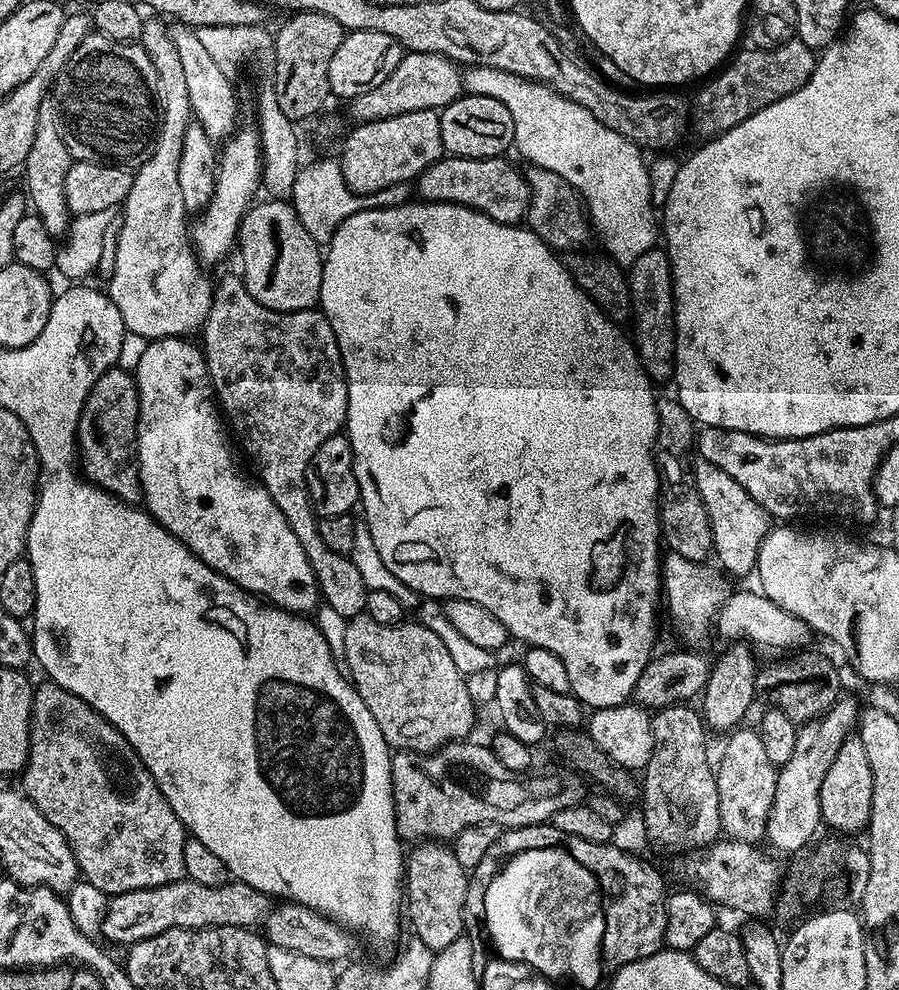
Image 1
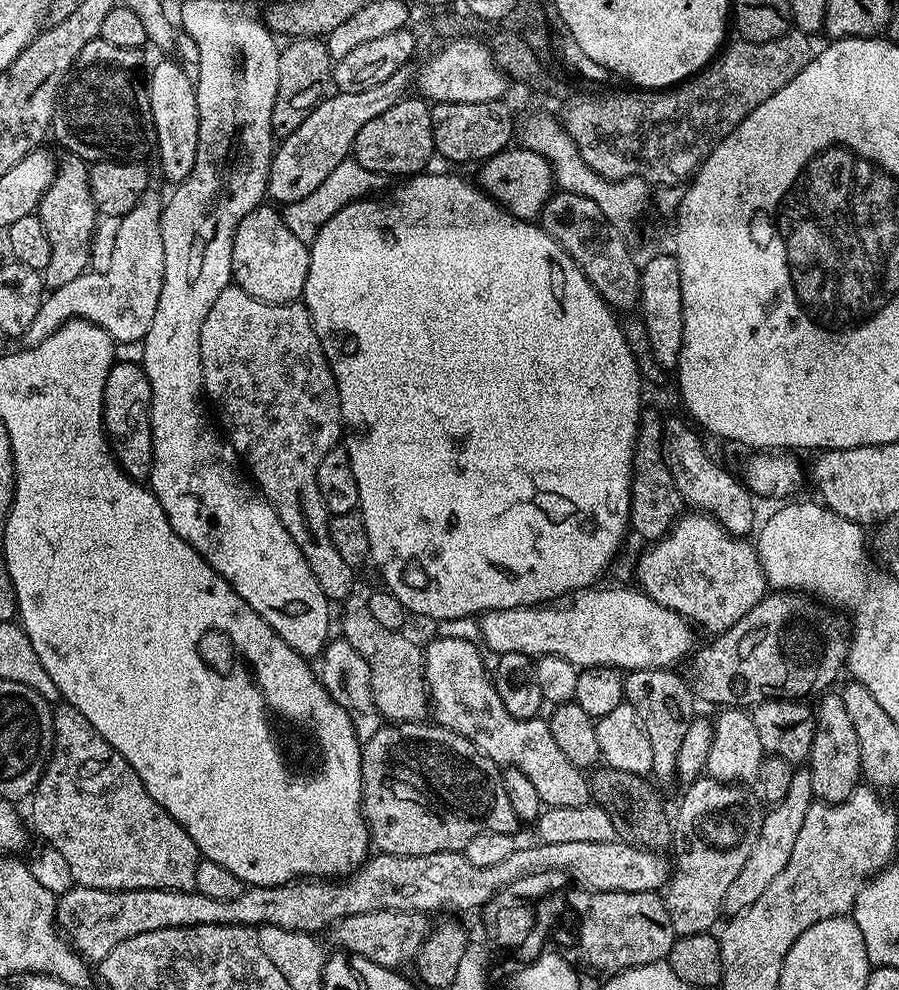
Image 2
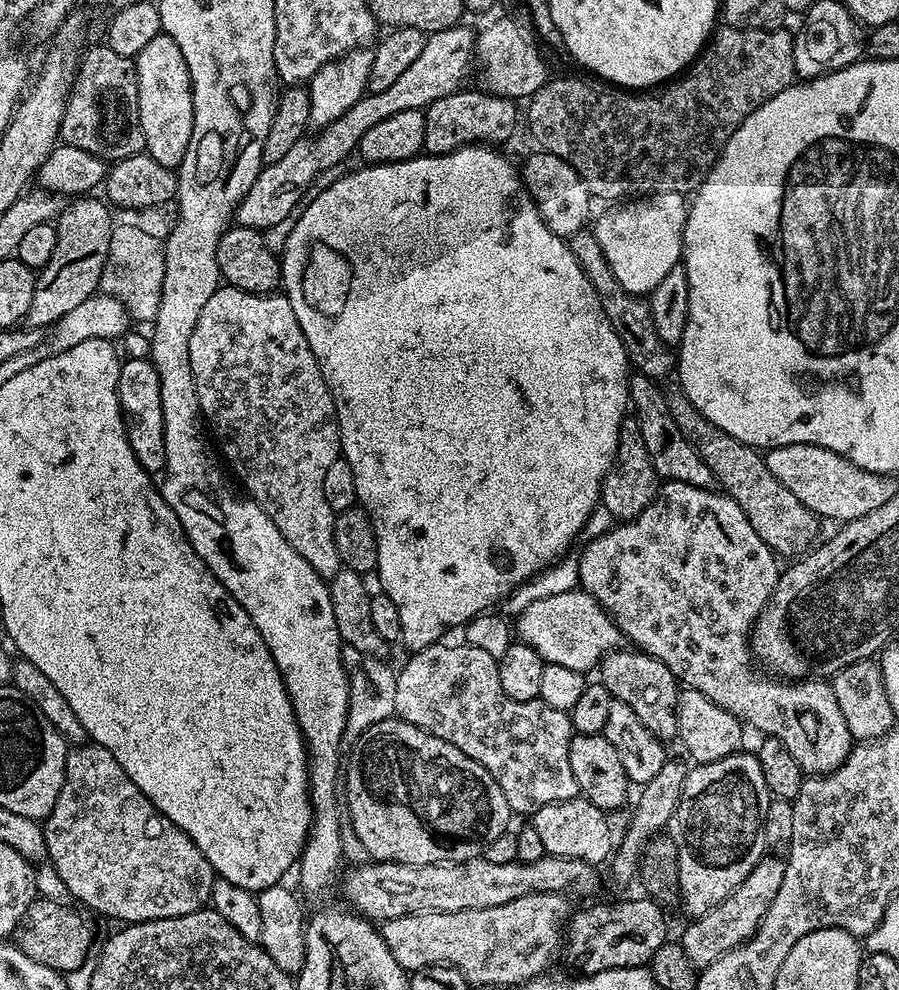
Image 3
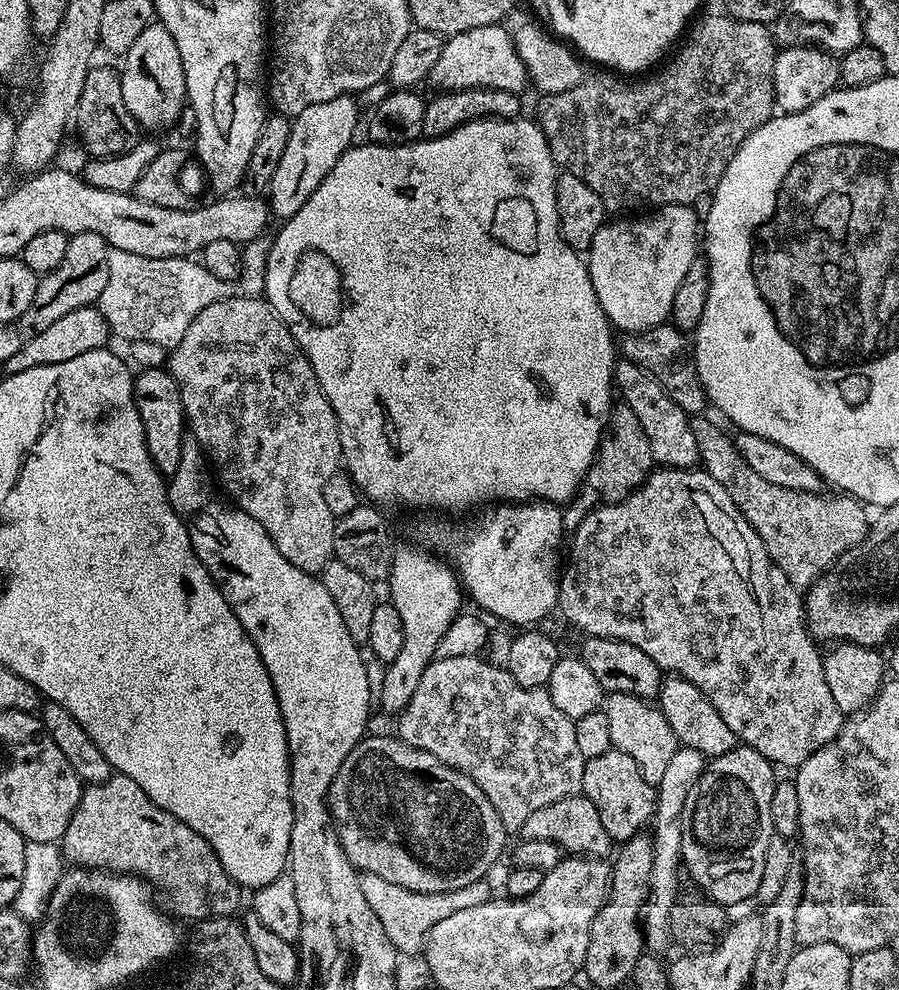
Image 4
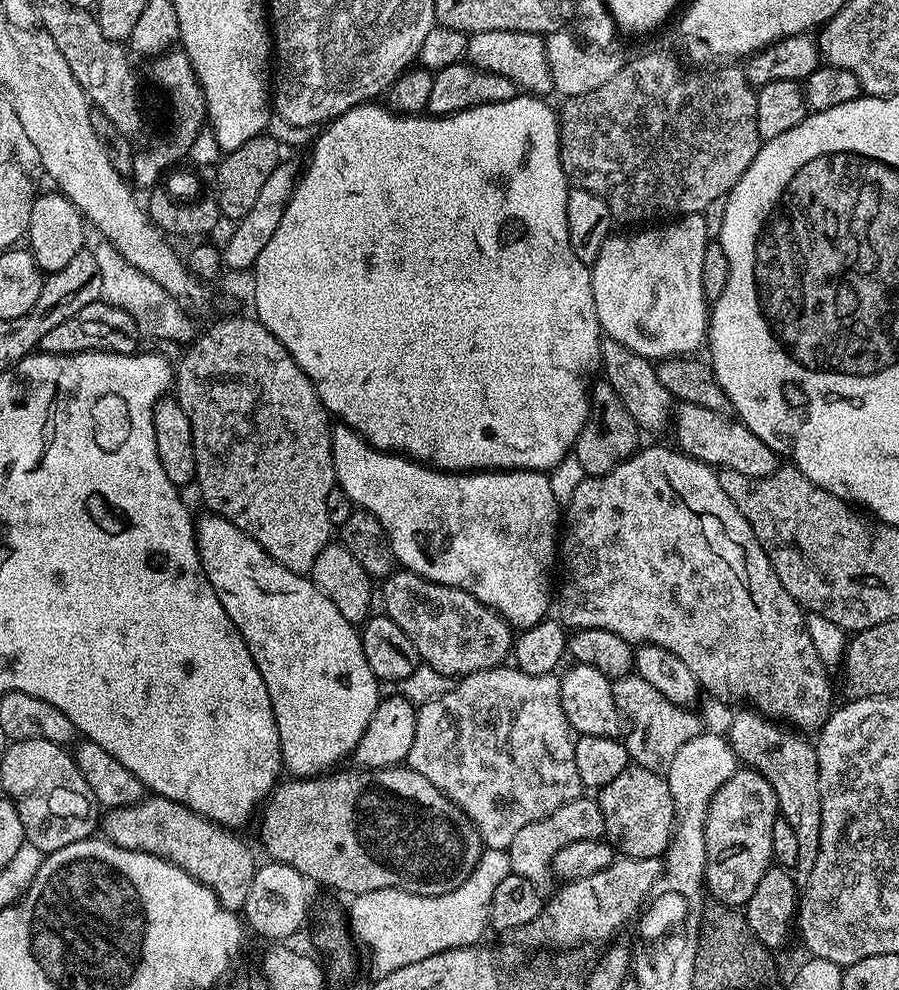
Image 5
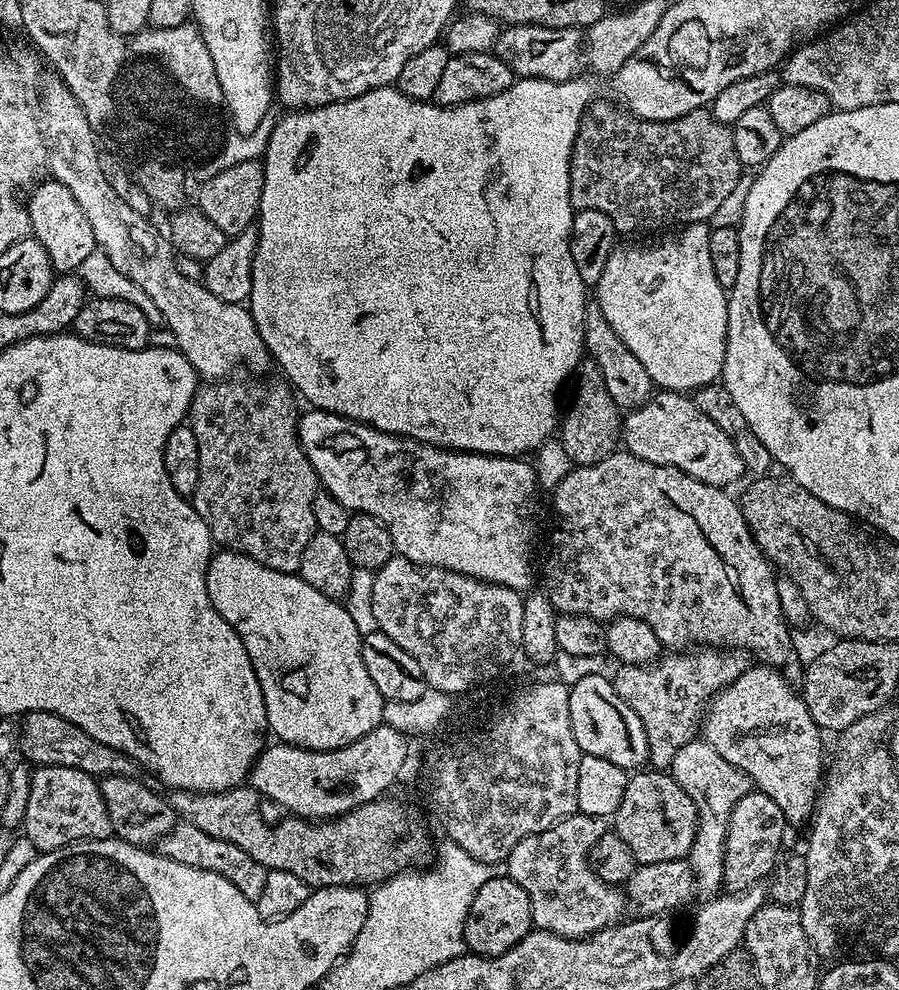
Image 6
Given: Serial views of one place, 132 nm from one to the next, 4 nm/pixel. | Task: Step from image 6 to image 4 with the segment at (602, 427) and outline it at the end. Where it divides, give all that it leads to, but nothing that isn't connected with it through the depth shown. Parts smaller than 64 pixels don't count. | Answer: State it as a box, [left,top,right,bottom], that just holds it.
[587,402,653,504]

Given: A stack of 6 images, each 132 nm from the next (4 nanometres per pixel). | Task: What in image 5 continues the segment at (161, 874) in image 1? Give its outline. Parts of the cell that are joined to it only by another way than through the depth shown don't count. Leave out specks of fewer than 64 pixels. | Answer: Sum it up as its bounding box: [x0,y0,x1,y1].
[102,794,258,913]

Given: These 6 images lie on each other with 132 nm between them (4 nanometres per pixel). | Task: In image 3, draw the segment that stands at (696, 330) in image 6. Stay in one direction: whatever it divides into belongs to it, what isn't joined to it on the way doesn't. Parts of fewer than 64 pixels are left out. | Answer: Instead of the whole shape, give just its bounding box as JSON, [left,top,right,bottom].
[594,192,689,298]

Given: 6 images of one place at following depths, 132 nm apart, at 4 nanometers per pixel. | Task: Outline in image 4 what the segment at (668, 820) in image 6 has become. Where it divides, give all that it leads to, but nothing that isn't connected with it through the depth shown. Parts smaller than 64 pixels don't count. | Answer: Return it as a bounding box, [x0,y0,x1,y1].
[582,748,656,842]

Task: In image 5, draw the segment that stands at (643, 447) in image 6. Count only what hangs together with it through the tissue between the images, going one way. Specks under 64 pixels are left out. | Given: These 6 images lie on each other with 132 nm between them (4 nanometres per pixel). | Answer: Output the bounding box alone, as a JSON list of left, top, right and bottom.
[674,403,778,478]

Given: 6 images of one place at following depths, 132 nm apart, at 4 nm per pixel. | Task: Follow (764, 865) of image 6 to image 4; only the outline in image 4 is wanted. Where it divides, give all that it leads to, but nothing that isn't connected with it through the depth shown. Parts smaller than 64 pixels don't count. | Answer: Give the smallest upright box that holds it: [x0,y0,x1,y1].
[680,746,777,906]

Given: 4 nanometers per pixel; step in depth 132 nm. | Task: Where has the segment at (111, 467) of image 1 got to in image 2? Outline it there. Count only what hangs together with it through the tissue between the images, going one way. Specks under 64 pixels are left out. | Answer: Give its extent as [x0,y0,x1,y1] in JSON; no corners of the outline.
[104,362,152,481]

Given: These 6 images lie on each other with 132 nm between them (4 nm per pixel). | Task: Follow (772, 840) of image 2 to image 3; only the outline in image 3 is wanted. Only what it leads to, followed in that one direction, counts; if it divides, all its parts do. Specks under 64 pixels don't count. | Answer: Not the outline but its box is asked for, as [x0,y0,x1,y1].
[678,854,786,970]

